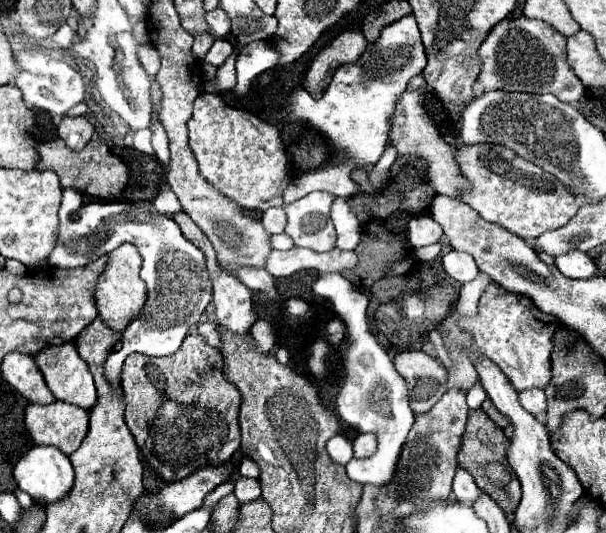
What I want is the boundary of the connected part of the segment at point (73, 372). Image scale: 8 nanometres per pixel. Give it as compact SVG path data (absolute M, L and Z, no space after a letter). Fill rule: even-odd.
M73 342L61 344L61 346L49 346L45 350L41 350L35 356L35 362L39 366L39 370L45 376L45 382L49 386L49 390L55 394L57 400L63 402L71 402L75 406L81 406L85 410L91 410L97 404L97 388L91 376L89 366L85 364L85 360L81 360L81 356L77 354L77 348Z

